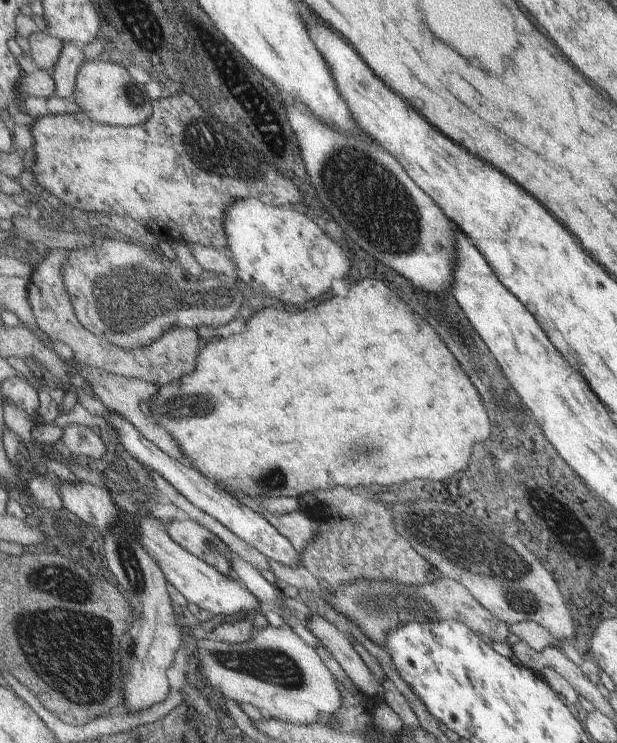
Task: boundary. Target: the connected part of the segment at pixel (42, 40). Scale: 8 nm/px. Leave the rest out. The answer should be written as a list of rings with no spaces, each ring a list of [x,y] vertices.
[[[48,30],[34,33],[29,42],[38,68],[54,70],[64,50],[64,40]]]

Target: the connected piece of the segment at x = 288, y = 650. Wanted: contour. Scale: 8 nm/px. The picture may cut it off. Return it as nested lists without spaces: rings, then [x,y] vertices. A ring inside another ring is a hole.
[[[269,625],[244,644],[200,640],[197,649],[206,684],[237,703],[258,707],[266,719],[333,727],[338,714],[344,710],[340,684],[318,650],[288,626]]]

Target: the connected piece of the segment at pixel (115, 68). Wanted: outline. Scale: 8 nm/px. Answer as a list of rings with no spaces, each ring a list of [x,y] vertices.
[[[87,61],[79,75],[76,102],[94,122],[117,127],[144,126],[154,116],[154,104],[136,104],[126,88],[134,83],[130,71],[116,62]]]

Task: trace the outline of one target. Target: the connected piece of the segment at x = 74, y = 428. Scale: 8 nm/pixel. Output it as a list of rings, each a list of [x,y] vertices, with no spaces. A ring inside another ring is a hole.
[[[71,425],[67,434],[60,441],[73,455],[86,460],[94,458],[102,459],[107,454],[106,445],[100,434],[96,434],[93,428],[84,425]]]

